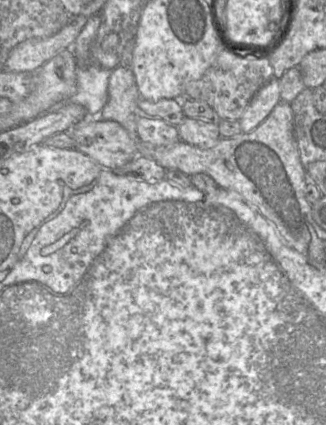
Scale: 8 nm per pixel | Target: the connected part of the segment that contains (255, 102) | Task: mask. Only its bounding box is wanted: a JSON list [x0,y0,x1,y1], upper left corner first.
[240,78,281,133]

